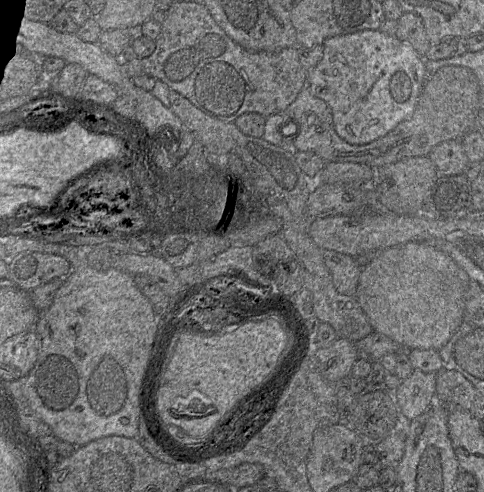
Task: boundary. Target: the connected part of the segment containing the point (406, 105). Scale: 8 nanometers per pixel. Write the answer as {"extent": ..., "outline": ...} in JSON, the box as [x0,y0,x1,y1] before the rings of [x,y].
{"extent":[307,30,426,145],"outline":[[[363,30],[326,39],[322,59],[307,71],[307,86],[331,108],[338,136],[349,144],[364,145],[411,117],[426,76],[425,62],[410,44],[395,36]]]}

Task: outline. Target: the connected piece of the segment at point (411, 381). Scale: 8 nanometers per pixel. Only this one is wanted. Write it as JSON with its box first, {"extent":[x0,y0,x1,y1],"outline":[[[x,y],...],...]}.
{"extent":[394,370,436,421],"outline":[[[413,370],[394,391],[399,411],[410,421],[425,413],[435,402],[435,396],[436,373],[419,370]]]}

